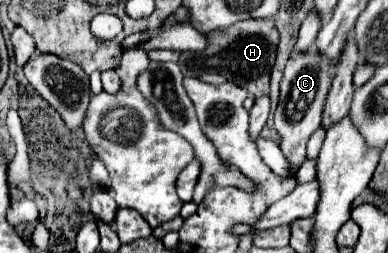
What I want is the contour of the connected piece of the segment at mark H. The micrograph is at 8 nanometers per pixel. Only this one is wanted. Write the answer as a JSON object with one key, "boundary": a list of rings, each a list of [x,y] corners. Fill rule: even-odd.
{"boundary":[[[244,20],[238,24],[232,24],[230,28],[220,28],[216,32],[208,32],[208,46],[202,52],[180,52],[178,66],[184,76],[202,76],[202,72],[214,72],[222,74],[228,82],[240,84],[240,88],[248,90],[254,98],[268,94],[268,82],[270,82],[270,70],[276,58],[276,46],[278,46],[278,32],[274,28],[272,20]],[[198,56],[198,68],[194,68],[192,60]]]}

